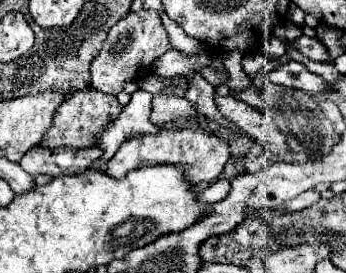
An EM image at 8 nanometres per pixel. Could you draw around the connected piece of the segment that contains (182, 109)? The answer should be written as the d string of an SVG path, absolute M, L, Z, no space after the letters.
M163 93L163 95L153 95L153 113L151 121L155 125L167 125L177 117L195 117L195 107L185 101L183 97Z

